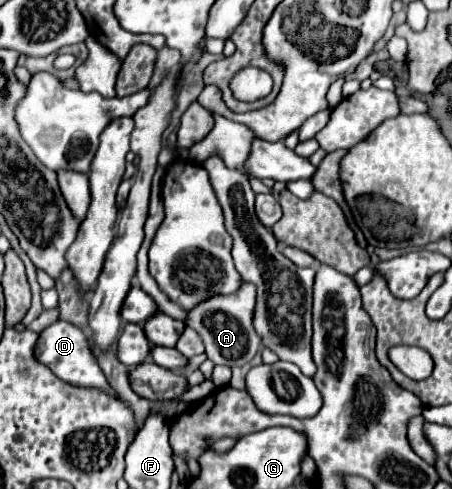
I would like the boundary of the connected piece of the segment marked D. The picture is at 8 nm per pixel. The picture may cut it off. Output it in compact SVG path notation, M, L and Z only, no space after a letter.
M55 321L45 331L41 331L39 341L37 341L37 359L41 363L45 363L59 379L63 379L69 385L99 389L99 391L107 393L109 397L119 399L119 395L113 391L113 387L105 379L87 335L79 327L75 327L67 321Z

